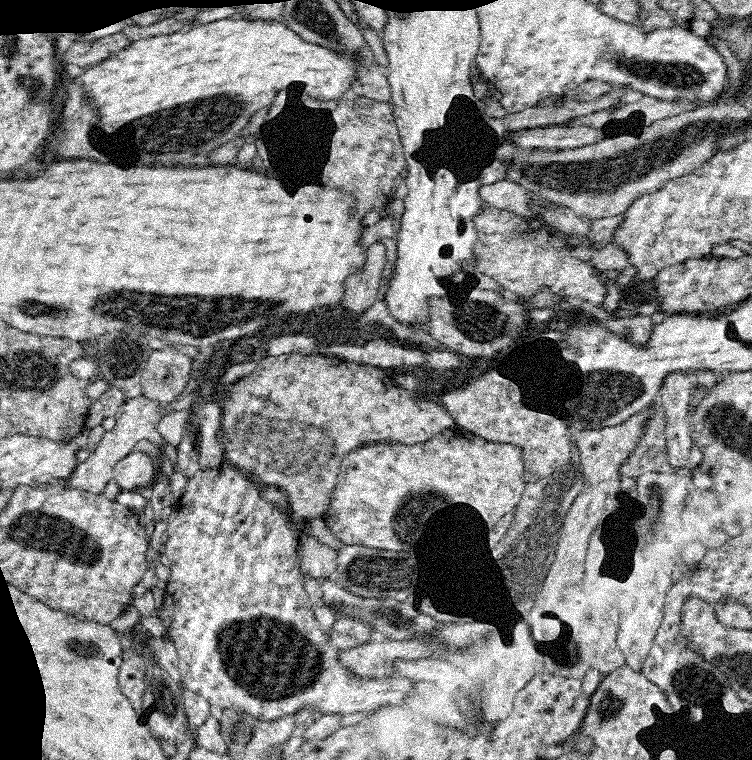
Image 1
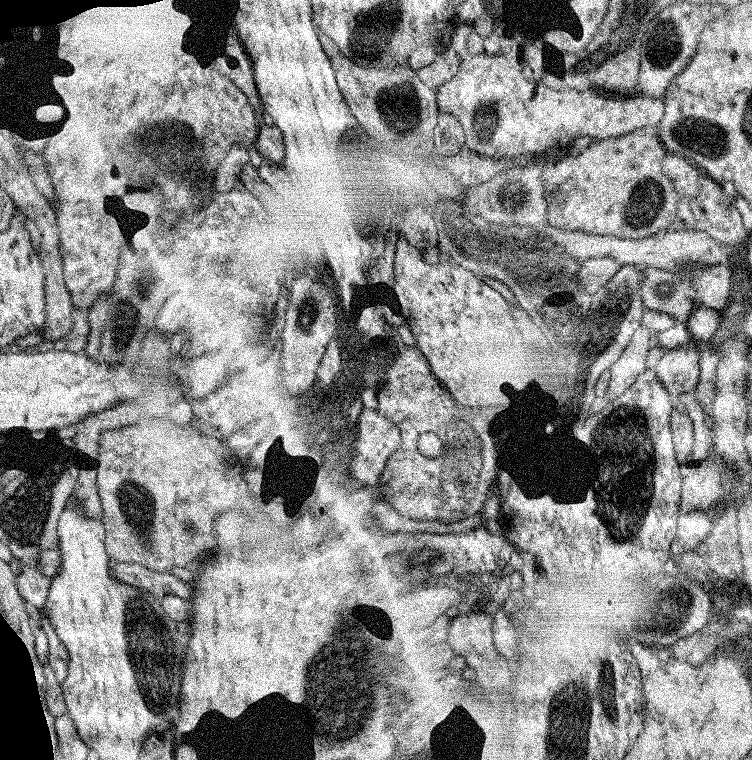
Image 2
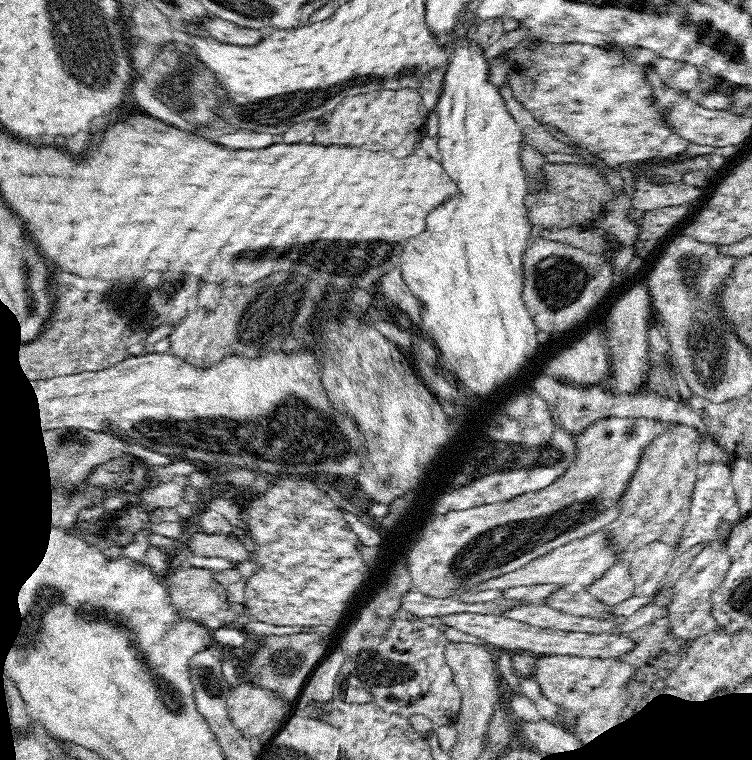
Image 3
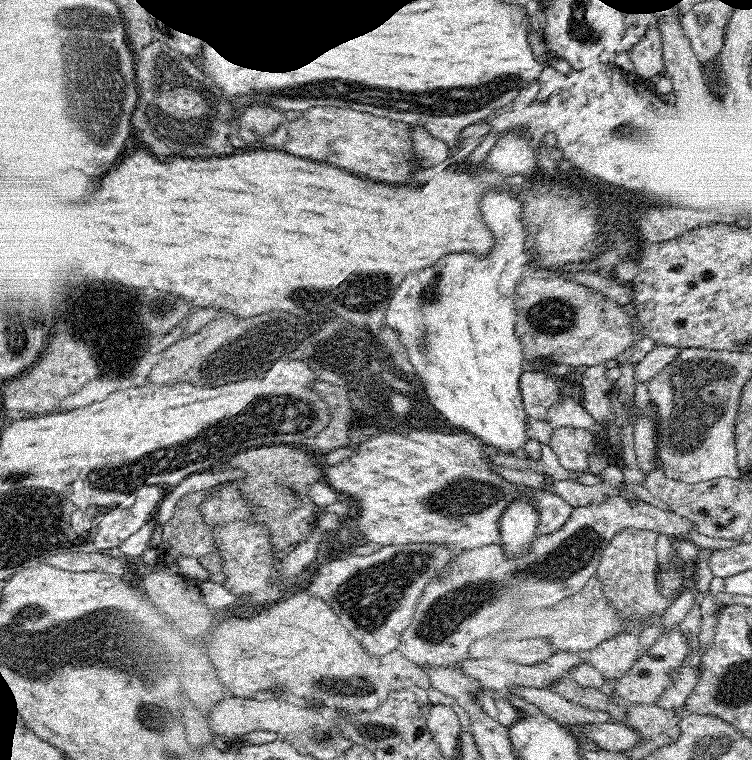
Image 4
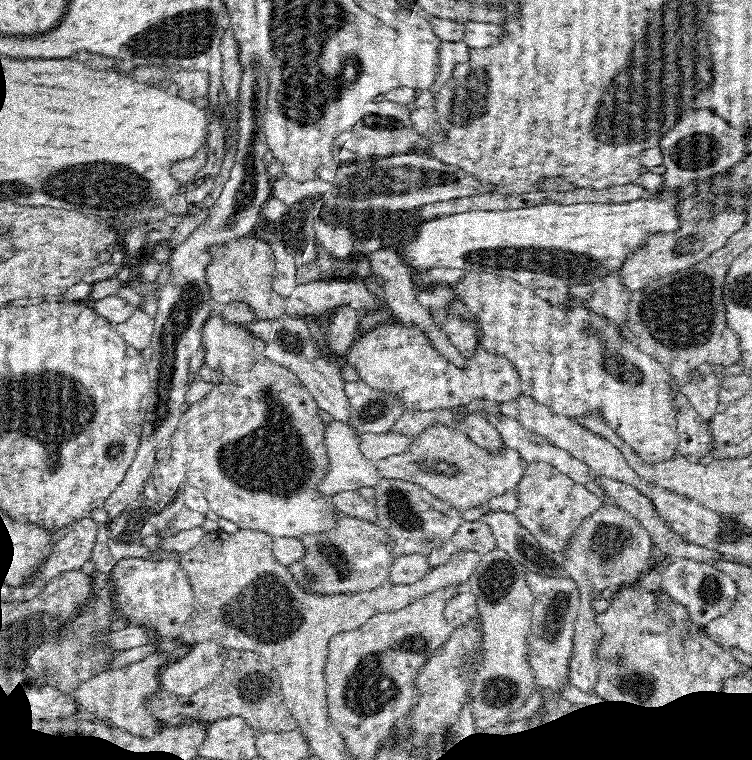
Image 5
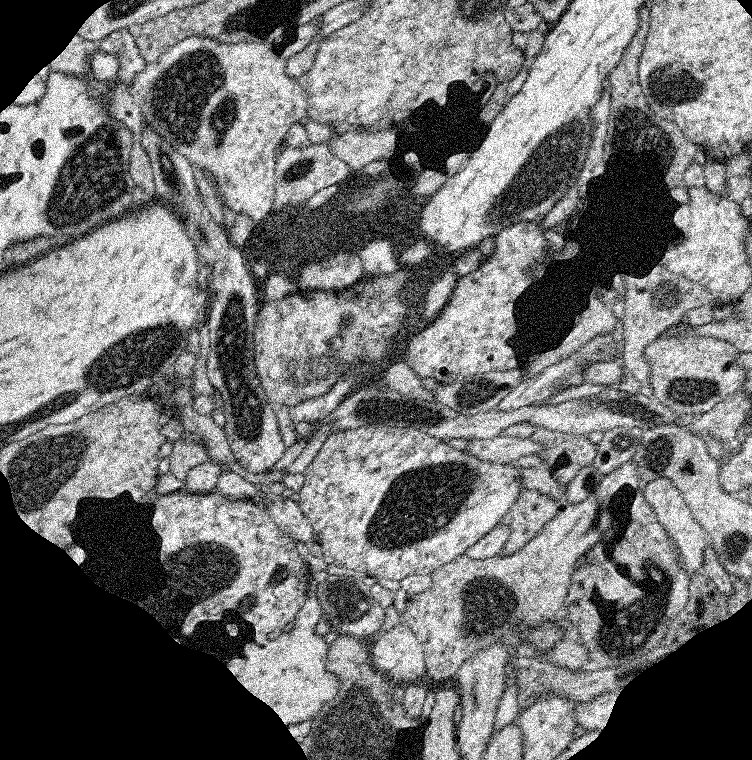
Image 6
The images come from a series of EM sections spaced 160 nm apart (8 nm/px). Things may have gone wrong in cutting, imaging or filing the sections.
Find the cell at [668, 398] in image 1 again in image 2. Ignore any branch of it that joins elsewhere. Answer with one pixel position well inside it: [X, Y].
[446, 65]

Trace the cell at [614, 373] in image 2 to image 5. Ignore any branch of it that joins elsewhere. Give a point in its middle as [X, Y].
[348, 469]

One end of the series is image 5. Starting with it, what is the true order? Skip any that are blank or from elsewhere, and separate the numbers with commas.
5, 6, 2, 1, 3, 4

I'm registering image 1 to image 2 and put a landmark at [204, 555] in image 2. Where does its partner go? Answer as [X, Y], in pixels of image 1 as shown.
[273, 194]

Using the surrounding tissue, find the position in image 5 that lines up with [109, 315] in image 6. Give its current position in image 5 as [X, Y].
[129, 143]

